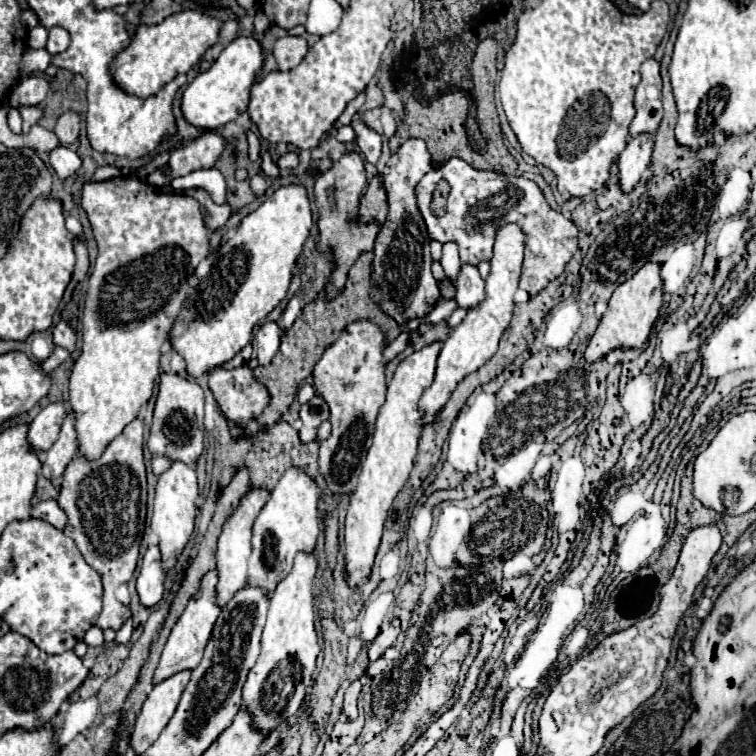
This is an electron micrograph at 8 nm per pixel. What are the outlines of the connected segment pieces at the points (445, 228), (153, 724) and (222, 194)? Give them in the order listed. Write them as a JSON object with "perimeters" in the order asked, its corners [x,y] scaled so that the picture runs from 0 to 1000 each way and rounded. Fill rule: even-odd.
{"perimeters":[[[[598,208],[585,221],[563,229],[563,234],[550,245],[550,261],[553,261],[553,274],[558,279],[569,313],[582,321],[603,319],[608,327],[611,348],[630,351],[632,345],[648,345],[656,303],[677,292],[685,295],[690,306],[696,308],[688,380],[696,382],[701,390],[714,388],[725,377],[725,372],[738,366],[746,358],[746,351],[754,345],[754,340],[765,329],[762,298],[754,290],[749,290],[743,282],[728,276],[709,239],[693,237],[688,231],[632,226],[622,221],[616,213]],[[582,234],[595,242],[595,255],[593,255],[590,284],[577,287],[569,279],[569,263]]],[[[246,885],[204,906],[204,911],[198,914],[198,919],[188,933],[188,940],[175,967],[172,983],[183,999],[190,996],[209,978],[212,967],[222,959],[249,901],[251,901],[251,888]]],[[[267,224],[267,226],[257,226],[246,234],[225,234],[222,247],[230,253],[241,253],[249,247],[267,247],[272,250],[286,269],[296,269],[299,266],[299,237],[288,224]]]]}

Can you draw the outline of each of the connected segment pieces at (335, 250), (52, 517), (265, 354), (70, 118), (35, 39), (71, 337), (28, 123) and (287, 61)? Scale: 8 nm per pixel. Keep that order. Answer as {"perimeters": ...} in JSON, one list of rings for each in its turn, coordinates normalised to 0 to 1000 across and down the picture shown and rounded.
{"perimeters":[[[[458,202],[458,205],[452,205],[450,213],[444,213],[439,218],[439,224],[426,229],[421,234],[418,245],[415,245],[415,261],[418,261],[421,279],[423,279],[423,292],[421,292],[423,327],[426,329],[439,327],[439,345],[442,345],[442,358],[437,364],[437,388],[434,388],[434,393],[442,393],[455,380],[458,361],[466,353],[466,348],[471,345],[471,340],[495,327],[500,300],[495,295],[476,298],[476,295],[466,292],[471,287],[471,282],[474,282],[474,266],[476,266],[476,258],[479,258],[484,242],[487,239],[484,239],[479,205],[476,202]]],[[[71,660],[53,663],[50,668],[45,668],[42,676],[40,676],[40,684],[56,687],[56,689],[71,694],[74,700],[85,700],[85,694],[87,694],[87,681],[85,681],[85,676],[77,671],[77,665]]],[[[352,425],[339,440],[339,475],[344,483],[354,483],[370,459],[370,433],[365,425]]],[[[87,147],[71,168],[74,179],[85,179],[85,184],[103,184],[103,173],[106,173],[106,155],[101,147]]],[[[48,33],[40,38],[40,62],[42,65],[56,65],[61,60],[61,52],[63,52],[63,41],[56,36],[56,33]]],[[[82,422],[71,433],[71,456],[79,456],[90,464],[98,464],[98,459],[101,459],[101,440]]],[[[29,142],[26,144],[26,152],[32,157],[32,173],[37,176],[42,165],[48,165],[56,155],[58,155],[58,147],[53,142]]],[[[384,46],[370,49],[362,60],[362,75],[370,94],[381,94],[392,89],[405,75],[405,67],[407,67],[407,57],[402,49],[384,49]]]]}

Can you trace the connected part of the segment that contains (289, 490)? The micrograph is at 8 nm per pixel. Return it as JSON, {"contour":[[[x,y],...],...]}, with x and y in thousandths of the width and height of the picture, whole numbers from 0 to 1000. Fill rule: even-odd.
{"contour":[[[384,618],[365,644],[357,649],[357,660],[347,671],[344,681],[336,689],[333,708],[333,737],[328,750],[328,771],[347,776],[354,787],[360,787],[368,769],[373,769],[389,745],[394,729],[413,729],[418,721],[418,710],[423,705],[423,644],[421,639],[405,628],[397,618]]]}

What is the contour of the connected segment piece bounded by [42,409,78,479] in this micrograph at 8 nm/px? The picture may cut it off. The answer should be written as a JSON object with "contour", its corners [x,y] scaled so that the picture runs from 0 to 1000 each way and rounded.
{"contour":[[[90,541],[77,583],[56,602],[56,628],[61,634],[82,631],[87,615],[93,612],[101,597],[103,597],[103,581],[101,581],[101,567],[98,567],[98,546],[93,546]]]}

